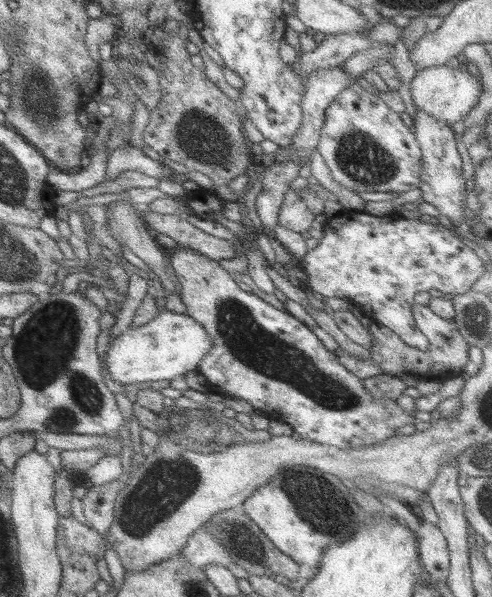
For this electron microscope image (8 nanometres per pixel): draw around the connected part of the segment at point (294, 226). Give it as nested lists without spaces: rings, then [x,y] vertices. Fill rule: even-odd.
[[[291,188],[287,189],[277,212],[276,223],[296,234],[302,234],[309,230],[314,219],[317,218],[306,209],[298,193]]]

